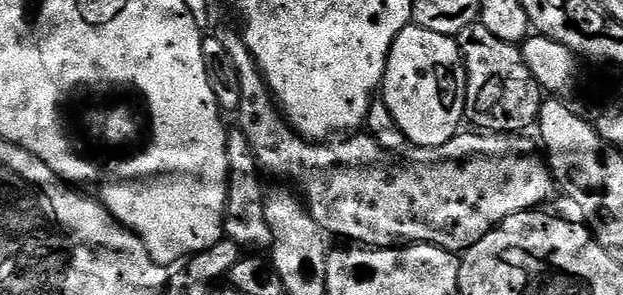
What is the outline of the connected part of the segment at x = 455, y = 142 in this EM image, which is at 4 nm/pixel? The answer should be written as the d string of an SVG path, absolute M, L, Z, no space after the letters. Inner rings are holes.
M232 28L215 29L214 34L222 46L226 46L226 54L234 58L234 66L238 66L238 78L242 82L238 131L246 134L246 142L250 142L257 169L265 177L273 176L276 182L291 185L308 207L310 218L314 218L314 222L318 222L329 237L341 236L344 239L341 241L355 242L369 248L433 244L448 252L463 254L482 242L482 238L486 238L486 234L490 234L506 218L543 209L544 203L552 195L557 195L558 187L548 163L537 141L533 137L532 141L528 134L464 130L450 138L450 142L442 142L442 146L413 147L399 158L378 146L378 142L367 134L348 134L331 142L305 140L292 129L272 99L272 90L264 80L256 59L250 54L243 35Z

